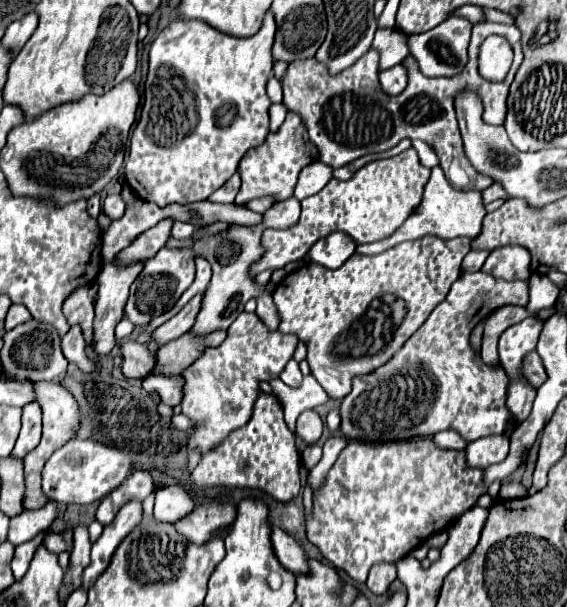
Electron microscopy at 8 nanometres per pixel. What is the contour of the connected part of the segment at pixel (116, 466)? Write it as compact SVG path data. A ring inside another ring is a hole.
M72 439L72 443L66 443L60 447L60 451L54 451L54 455L44 465L42 491L48 495L48 499L58 503L88 505L114 491L132 473L132 469L136 469L136 463L118 449L90 439Z

